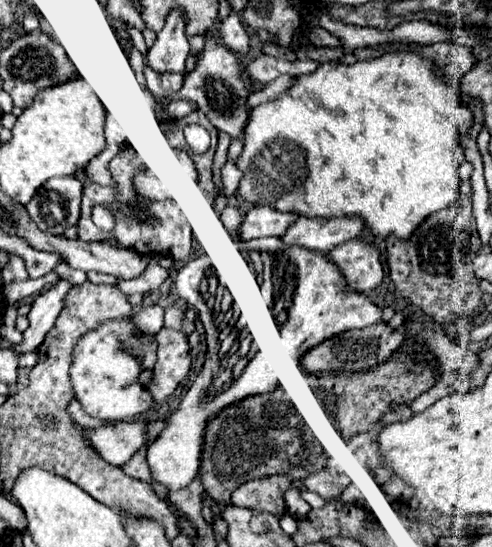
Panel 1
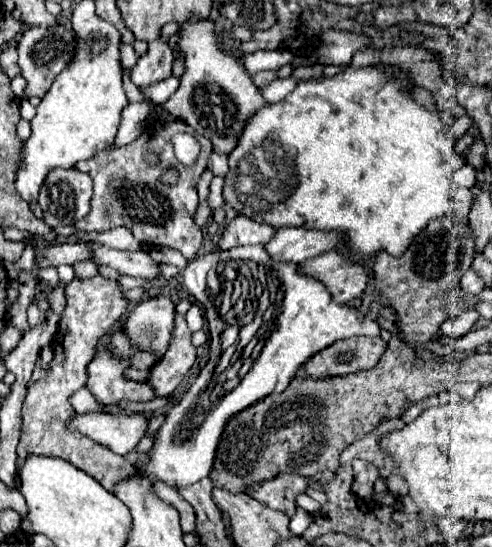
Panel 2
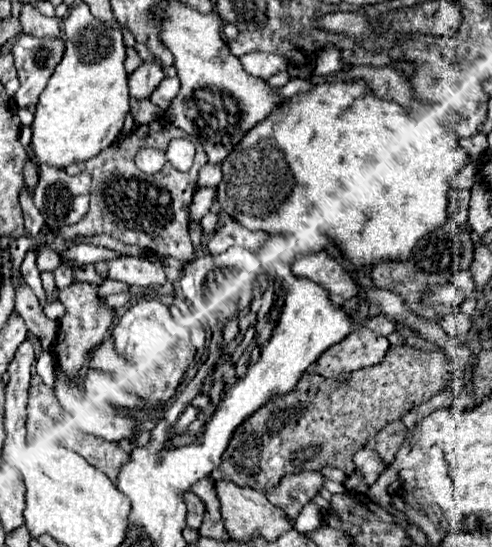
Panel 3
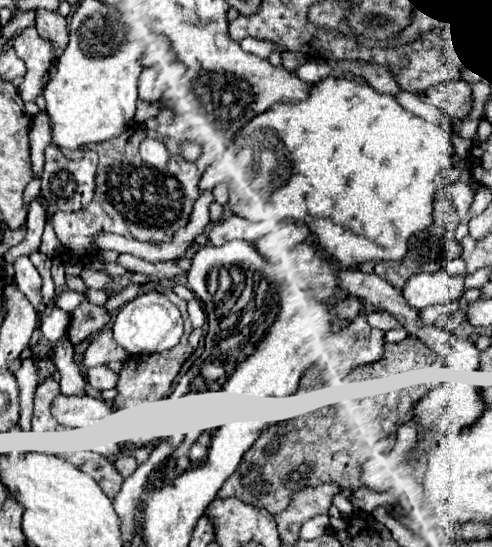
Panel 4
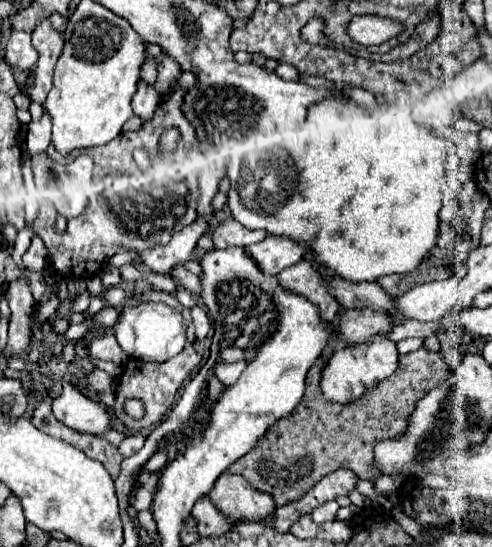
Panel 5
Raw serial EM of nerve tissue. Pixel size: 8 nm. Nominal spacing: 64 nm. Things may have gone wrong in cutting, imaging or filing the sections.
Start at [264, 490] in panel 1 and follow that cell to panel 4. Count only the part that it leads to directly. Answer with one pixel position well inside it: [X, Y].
[306, 505]

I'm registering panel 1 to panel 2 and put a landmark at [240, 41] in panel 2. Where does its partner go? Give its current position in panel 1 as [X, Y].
[250, 34]

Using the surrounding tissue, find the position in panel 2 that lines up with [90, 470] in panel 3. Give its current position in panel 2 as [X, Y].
[86, 474]

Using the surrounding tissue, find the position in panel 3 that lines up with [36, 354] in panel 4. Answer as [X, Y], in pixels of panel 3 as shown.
[30, 361]

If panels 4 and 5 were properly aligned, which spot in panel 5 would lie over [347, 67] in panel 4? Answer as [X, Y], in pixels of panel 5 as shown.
[344, 78]

